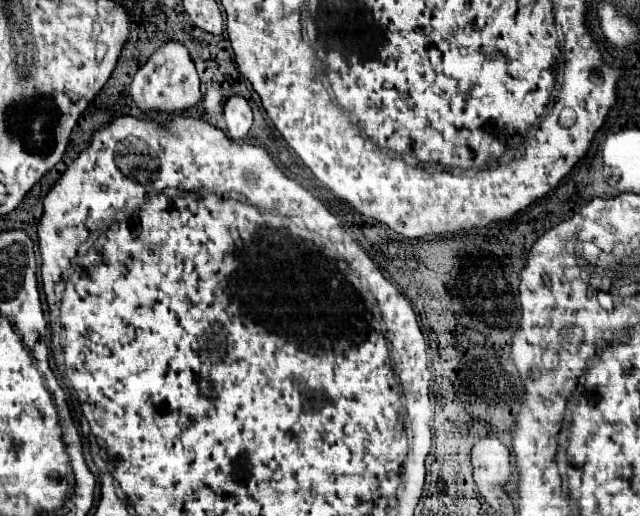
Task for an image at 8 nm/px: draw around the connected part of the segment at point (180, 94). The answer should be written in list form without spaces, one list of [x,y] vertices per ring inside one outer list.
[[[166,41],[164,45],[160,45],[148,57],[146,65],[140,67],[138,73],[134,75],[130,93],[132,93],[132,99],[136,101],[136,105],[146,115],[152,115],[154,111],[178,115],[178,113],[194,107],[202,99],[202,93],[200,93],[200,79],[198,79],[198,73],[196,73],[194,61],[190,59],[188,49],[178,41]]]

